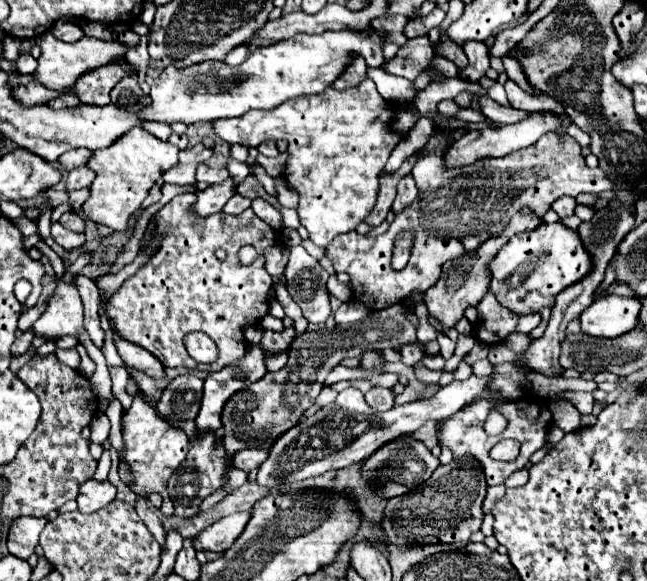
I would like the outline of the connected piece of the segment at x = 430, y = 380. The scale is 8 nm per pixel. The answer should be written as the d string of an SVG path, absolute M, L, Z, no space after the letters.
M416 362L412 368L414 368L414 374L416 374L416 378L418 378L422 384L438 384L438 380L440 380L440 374L442 374L442 372L436 372L436 370L430 370L430 368L426 368L422 362Z

